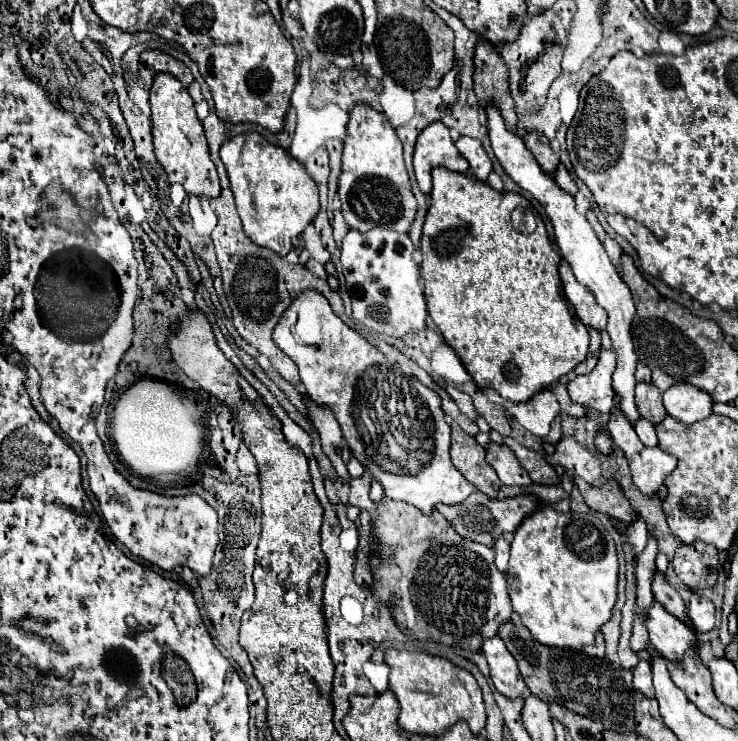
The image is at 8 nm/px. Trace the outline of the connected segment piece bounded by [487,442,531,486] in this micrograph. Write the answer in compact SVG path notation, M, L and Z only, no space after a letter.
M491 442L487 446L487 462L493 466L493 470L497 472L499 480L507 486L529 486L531 478L529 474L519 466L515 454L503 446L503 444L495 444Z

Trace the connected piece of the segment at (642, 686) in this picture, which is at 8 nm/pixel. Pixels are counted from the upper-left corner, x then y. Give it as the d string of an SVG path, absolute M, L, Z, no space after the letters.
M639 660L639 664L633 668L633 684L647 698L655 696L653 682L651 682L651 666L649 666L647 660Z

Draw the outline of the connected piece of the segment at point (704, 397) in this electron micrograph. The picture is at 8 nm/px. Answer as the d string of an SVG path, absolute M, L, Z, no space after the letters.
M675 384L663 392L663 406L671 418L691 426L711 414L713 400L707 392L689 384Z

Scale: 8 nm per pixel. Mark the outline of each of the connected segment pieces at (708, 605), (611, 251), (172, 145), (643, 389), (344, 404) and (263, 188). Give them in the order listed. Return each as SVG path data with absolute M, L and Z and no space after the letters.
M693 594L687 616L691 618L697 632L709 632L715 626L715 606L711 600L703 598L701 594Z
M607 236L607 240L603 242L603 246L605 246L605 250L607 250L607 256L611 258L611 262L613 262L613 266L619 270L619 274L623 274L621 272L621 256L623 256L623 250L621 250L621 246L613 240L613 238L609 238Z
M157 74L155 82L149 88L149 104L153 112L151 132L155 142L155 158L167 172L169 182L181 184L187 194L215 198L221 192L217 170L209 158L203 126L195 114L193 98L189 96L187 88L177 78L171 78L171 74Z
M637 384L635 398L637 398L639 412L643 412L643 418L647 418L649 422L657 424L667 416L659 402L659 390L653 384Z
M307 290L297 296L297 318L295 302L283 312L279 324L273 330L275 344L299 366L301 382L307 388L307 394L321 406L329 406L341 424L343 438L349 444L353 456L371 472L375 480L383 484L383 490L393 500L403 500L417 506L421 512L431 514L437 504L459 504L469 494L475 492L475 486L451 464L449 458L449 424L441 410L439 396L425 388L415 376L405 374L399 364L391 364L375 346L371 346L361 334L345 326L341 318L331 310L323 294Z
M259 132L239 134L221 146L221 160L227 168L237 212L245 234L259 246L285 256L293 240L319 212L317 184L287 150L269 144Z

